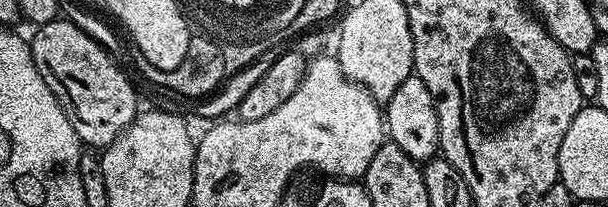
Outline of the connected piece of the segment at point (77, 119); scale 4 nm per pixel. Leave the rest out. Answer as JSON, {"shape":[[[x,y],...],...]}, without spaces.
{"shape":[[[62,16],[38,27],[34,33],[29,38],[33,64],[37,64],[41,80],[49,84],[65,116],[69,116],[69,124],[73,124],[73,132],[77,132],[80,143],[87,148],[105,148],[113,144],[140,109],[135,99],[135,86],[127,79],[126,72],[115,63],[112,55]]]}

